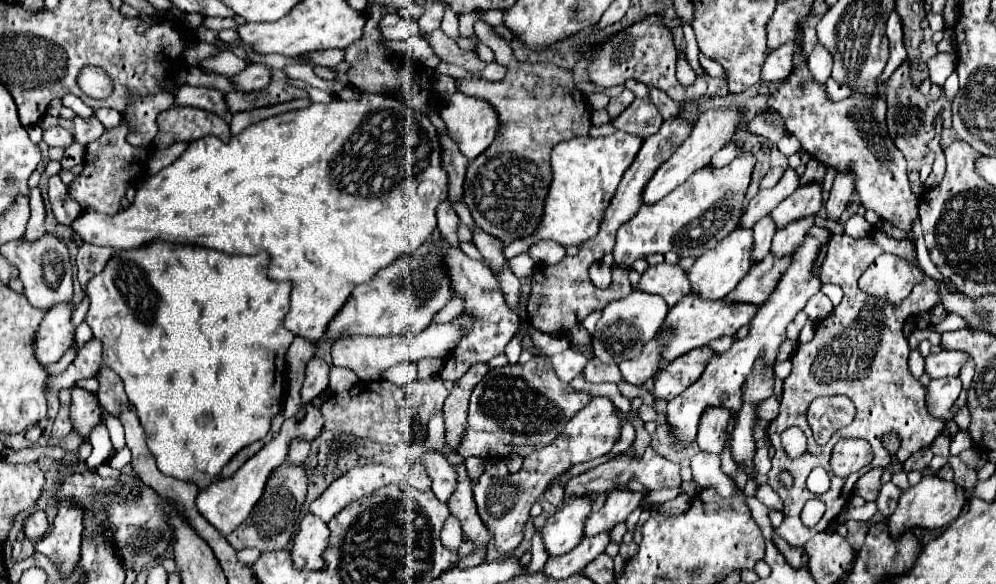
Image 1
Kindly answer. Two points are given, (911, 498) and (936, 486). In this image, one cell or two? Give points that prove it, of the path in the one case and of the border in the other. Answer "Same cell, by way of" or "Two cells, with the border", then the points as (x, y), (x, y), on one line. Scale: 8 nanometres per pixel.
Same cell, by way of (911, 494)

